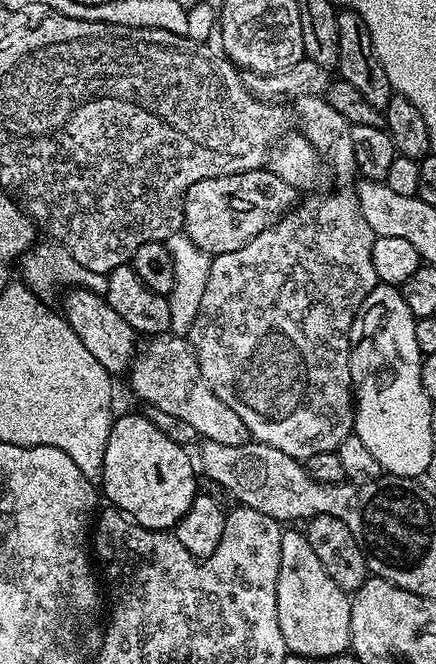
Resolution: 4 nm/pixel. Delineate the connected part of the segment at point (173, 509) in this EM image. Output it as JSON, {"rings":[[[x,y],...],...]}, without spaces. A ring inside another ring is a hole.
{"rings":[[[140,414],[140,416],[117,415],[112,421],[111,428],[107,429],[106,436],[108,436],[108,441],[104,444],[104,488],[102,484],[102,492],[103,495],[104,492],[108,495],[107,503],[111,507],[120,509],[125,516],[131,516],[143,528],[155,528],[157,530],[175,529],[176,523],[183,518],[186,510],[190,508],[190,502],[194,502],[194,498],[198,495],[198,488],[196,488],[196,476],[198,477],[198,472],[194,467],[193,457],[192,460],[188,457],[189,449],[178,442],[170,442],[170,438],[166,438],[166,434],[162,434],[162,430],[158,430],[158,426],[154,426],[154,422],[150,422],[147,415],[144,414]]]}

